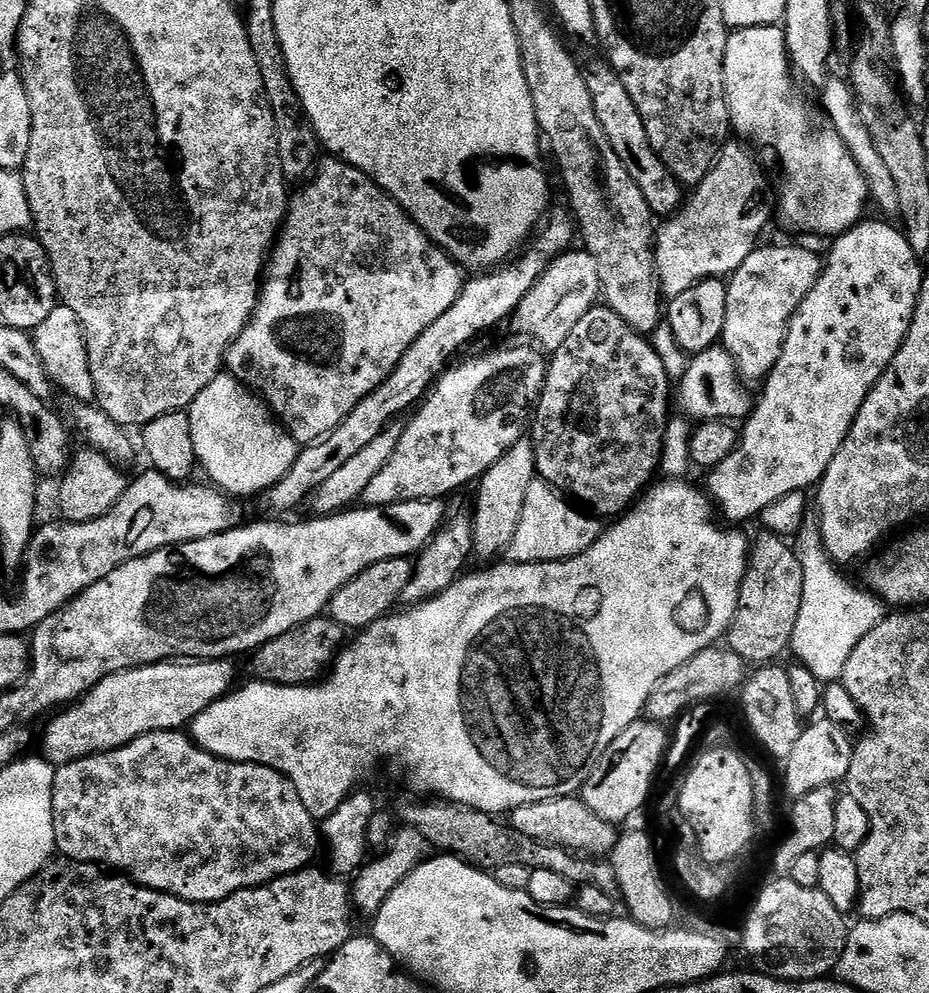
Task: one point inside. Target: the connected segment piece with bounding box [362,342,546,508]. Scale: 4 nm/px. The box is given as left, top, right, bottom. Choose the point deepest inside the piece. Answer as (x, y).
(476, 410)

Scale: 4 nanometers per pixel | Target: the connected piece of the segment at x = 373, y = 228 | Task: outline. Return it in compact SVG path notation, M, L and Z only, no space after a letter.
M339 158L321 159L314 175L301 188L304 189L297 196L295 193L289 199L288 215L284 217L266 265L260 300L240 337L229 346L226 368L235 380L262 397L272 415L296 439L297 445L307 446L330 435L344 421L346 414L350 414L350 410L354 410L354 406L358 406L358 402L366 398L366 394L378 390L378 386L388 381L390 374L398 366L402 354L410 350L418 334L422 334L426 326L438 322L438 318L442 318L442 314L446 314L446 310L454 306L454 298L460 296L460 290L464 287L466 280L465 277L460 277L462 275L460 265L455 263L452 257L447 252L443 252L437 244L433 244L428 235L412 221L412 217L388 193L377 186L376 181L370 180L366 173L358 170L353 164L346 164Z

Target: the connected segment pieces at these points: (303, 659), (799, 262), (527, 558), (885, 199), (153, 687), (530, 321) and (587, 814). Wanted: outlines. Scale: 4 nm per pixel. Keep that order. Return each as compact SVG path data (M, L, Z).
M317 618L286 630L278 638L266 642L251 653L252 668L256 671L255 679L270 684L299 686L319 681L326 669L335 661L338 653L346 644L346 630L331 618Z
M772 244L769 248L757 246L738 266L738 270L727 277L726 283L726 326L722 337L722 346L730 355L736 359L736 369L740 371L740 379L745 385L759 385L767 380L769 374L774 370L778 358L782 354L784 339L788 333L788 324L792 320L792 315L802 306L806 294L814 290L814 286L820 277L822 267L822 256L816 252L811 252L808 248L803 248L800 244Z
M537 478L530 490L526 490L526 506L522 506L522 518L506 556L513 564L548 564L552 560L569 560L585 552L601 531L599 519L577 510L561 493Z
M836 74L829 75L823 81L824 104L822 111L828 117L828 121L834 126L838 138L846 146L846 150L851 154L852 160L858 166L858 170L866 178L868 194L873 205L877 204L884 212L889 212L889 217L899 217L900 207L898 206L898 186L894 186L894 178L890 175L890 170L882 163L882 158L878 155L878 150L874 150L873 139L870 132L866 130L866 124L862 122L862 116L856 106L856 96L853 95L849 81L839 80Z
M228 658L161 662L127 668L124 672L102 678L88 695L81 696L47 721L43 759L53 766L69 764L87 756L96 756L99 752L121 748L123 744L134 742L151 732L175 732L191 725L192 719L202 714L206 706L233 691L237 681L236 668L232 663Z
M569 250L556 257L552 265L538 278L530 294L522 298L522 302L510 317L510 324L524 335L521 337L535 342L548 354L556 352L558 346L566 342L570 330L574 330L574 326L578 326L578 321L591 308L597 307L601 299L598 262L594 262L594 258L587 250L576 251Z
M559 796L518 806L510 813L510 826L526 838L534 838L550 846L567 848L573 854L587 854L592 858L607 857L616 845L618 835L617 825L598 818L598 814L594 814L584 805L584 801L576 796Z

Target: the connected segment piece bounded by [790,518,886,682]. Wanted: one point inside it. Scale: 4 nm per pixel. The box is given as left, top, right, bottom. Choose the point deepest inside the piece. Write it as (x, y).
(835, 616)

